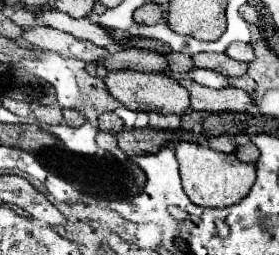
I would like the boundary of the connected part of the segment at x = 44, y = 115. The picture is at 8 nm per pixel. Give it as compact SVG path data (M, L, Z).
M49 104L49 106L37 106L33 110L35 118L41 124L61 124L63 122L63 110L59 104Z

